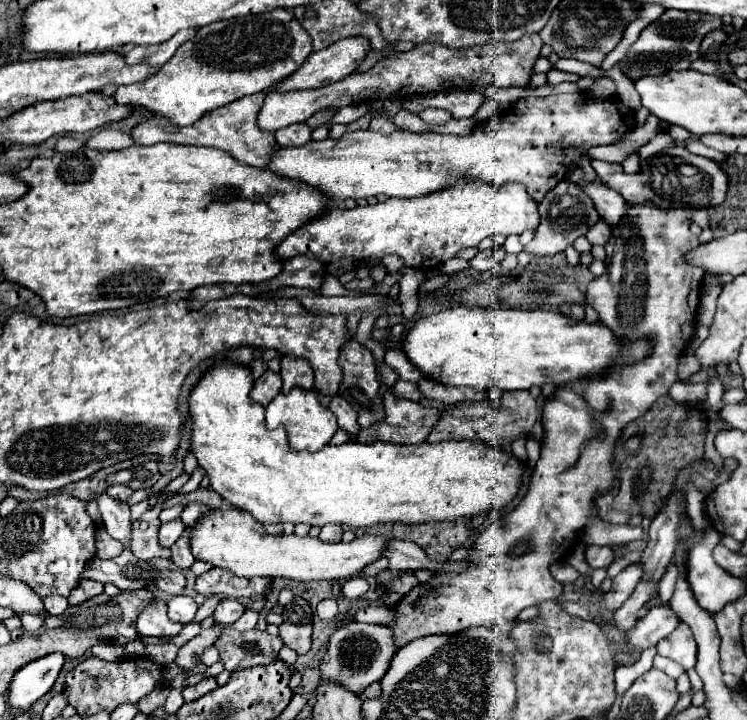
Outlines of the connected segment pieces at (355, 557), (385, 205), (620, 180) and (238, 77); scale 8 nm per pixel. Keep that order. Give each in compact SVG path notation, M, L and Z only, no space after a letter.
M237 507L231 509L213 509L203 513L191 529L189 535L189 547L191 553L197 561L205 561L211 563L213 567L219 569L227 569L235 575L243 575L243 577L287 577L287 579L295 579L295 581L321 581L321 579L351 579L357 573L361 573L361 569L379 559L381 557L381 549L385 547L385 539L381 535L363 535L363 537L355 537L351 543L327 543L321 539L313 539L313 537L299 537L299 535L269 535L263 531L263 525L259 521L253 519L253 515L247 515L247 511L239 511Z
M459 177L443 191L413 199L391 197L355 209L329 209L287 235L273 253L279 259L315 255L323 265L343 257L383 259L387 255L399 255L405 267L437 269L443 261L457 257L459 251L477 247L489 235L521 235L525 229L537 229L537 225L537 203L521 183L505 183L497 189L477 179Z
M683 145L669 147L653 157L647 157L641 161L641 169L633 175L625 173L619 163L607 163L607 161L591 161L591 167L599 175L599 179L615 189L629 205L643 203L651 199L659 207L709 207L719 205L725 199L727 193L727 175L721 171L721 167L705 157L689 153Z
M287 9L227 19L197 29L195 37L183 43L155 75L139 83L119 85L113 99L121 105L145 107L183 127L195 123L211 109L273 87L295 73L309 53L311 39Z

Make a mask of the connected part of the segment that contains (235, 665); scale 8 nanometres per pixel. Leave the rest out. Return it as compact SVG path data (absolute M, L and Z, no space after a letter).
M225 627L219 639L215 641L215 649L219 651L221 663L225 671L249 669L255 665L269 665L277 659L283 641L265 631L235 631Z

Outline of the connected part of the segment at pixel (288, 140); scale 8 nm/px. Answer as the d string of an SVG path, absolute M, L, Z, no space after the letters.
M305 123L289 125L275 133L275 141L281 147L303 147L311 141L311 129Z

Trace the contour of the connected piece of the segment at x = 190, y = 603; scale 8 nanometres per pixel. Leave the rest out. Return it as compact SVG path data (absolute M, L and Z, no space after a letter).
M177 595L173 597L169 603L167 603L167 615L171 621L175 623L181 623L181 625L187 625L195 619L195 613L197 613L197 603L193 597L187 597L187 595Z

